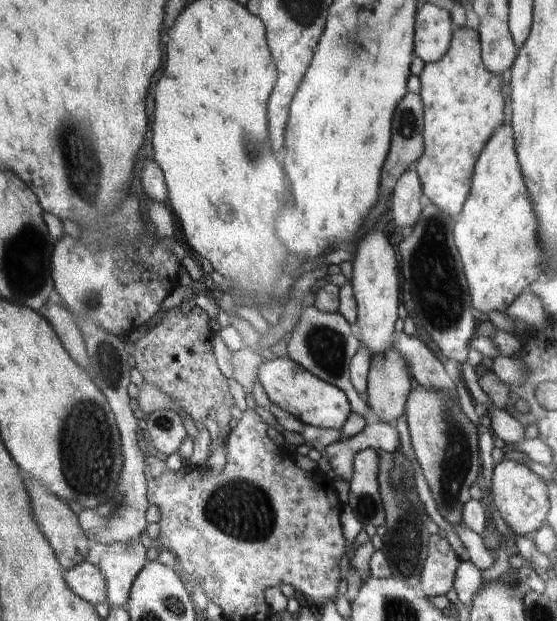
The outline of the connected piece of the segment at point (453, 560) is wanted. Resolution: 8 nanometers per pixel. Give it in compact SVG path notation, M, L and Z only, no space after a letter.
M430 534L427 547L428 556L421 570L419 590L429 598L446 595L456 584L456 573L461 561L447 538L439 534Z

